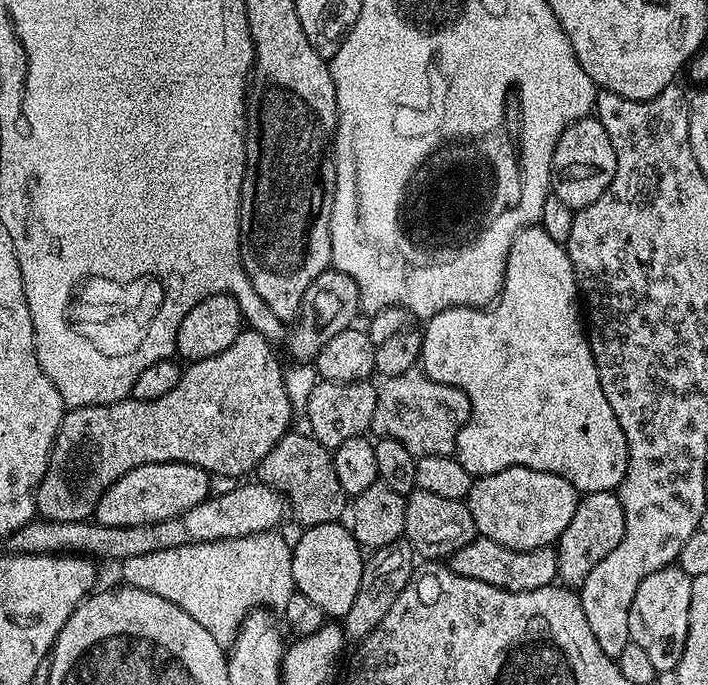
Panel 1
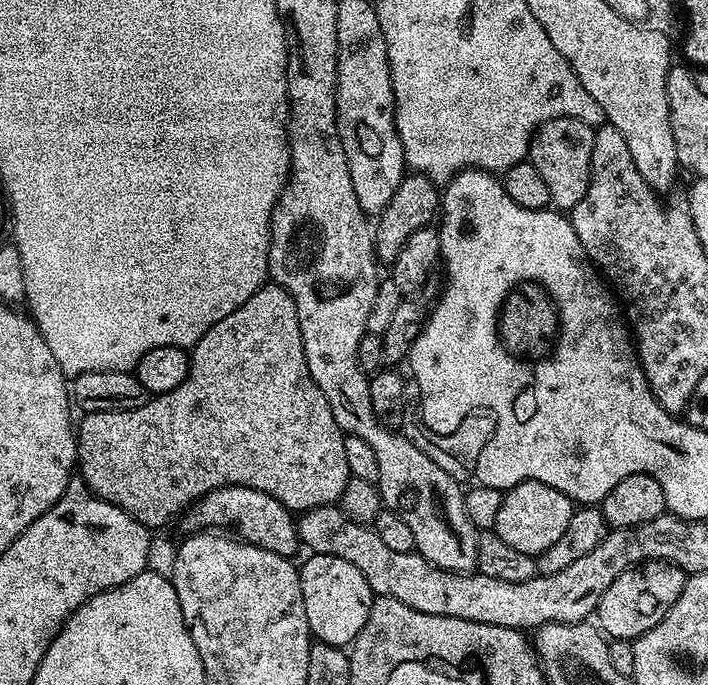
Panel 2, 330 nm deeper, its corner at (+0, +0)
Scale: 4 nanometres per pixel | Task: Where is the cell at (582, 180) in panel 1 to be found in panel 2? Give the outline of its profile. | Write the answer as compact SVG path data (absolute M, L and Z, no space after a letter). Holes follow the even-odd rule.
M577 116L554 118L543 124L532 136L527 159L531 160L534 166L538 166L542 179L546 181L546 187L550 189L552 204L557 209L571 210L578 202L582 202L590 182L593 150L593 125L582 122Z

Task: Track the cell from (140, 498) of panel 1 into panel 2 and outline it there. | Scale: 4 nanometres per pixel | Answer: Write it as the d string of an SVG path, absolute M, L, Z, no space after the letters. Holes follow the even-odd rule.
M230 486L214 490L196 501L187 512L179 517L188 534L206 532L209 530L232 530L240 528L239 539L258 546L262 550L270 550L279 556L295 557L296 551L301 551L300 529L298 520L287 508L282 507L270 494L262 494L262 490L254 490L246 486Z

